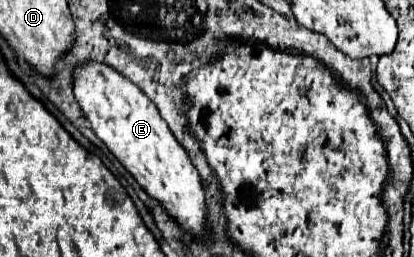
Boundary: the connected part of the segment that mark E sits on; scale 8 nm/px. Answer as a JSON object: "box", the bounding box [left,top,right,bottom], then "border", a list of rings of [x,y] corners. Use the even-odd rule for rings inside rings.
{"box":[72,62,206,234],"border":[[[84,62],[80,66],[74,66],[72,72],[72,84],[74,84],[74,96],[84,112],[84,116],[90,120],[94,134],[108,146],[108,150],[122,162],[122,166],[136,178],[136,182],[156,200],[162,202],[166,212],[178,220],[182,228],[186,228],[192,234],[206,234],[206,208],[204,208],[204,188],[200,182],[200,176],[190,162],[186,150],[176,142],[174,134],[170,132],[168,124],[162,120],[156,104],[130,80],[126,80],[120,72],[110,68],[104,62]]]}

